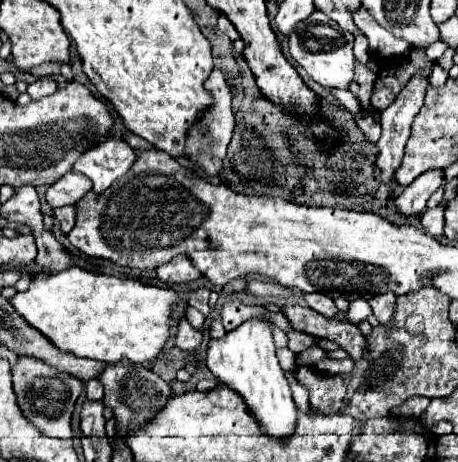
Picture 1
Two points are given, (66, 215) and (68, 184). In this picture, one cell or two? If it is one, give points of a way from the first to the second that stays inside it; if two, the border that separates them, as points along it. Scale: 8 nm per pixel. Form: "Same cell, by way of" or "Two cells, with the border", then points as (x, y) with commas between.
Two cells, with the border (54, 210), (61, 207), (76, 204)

